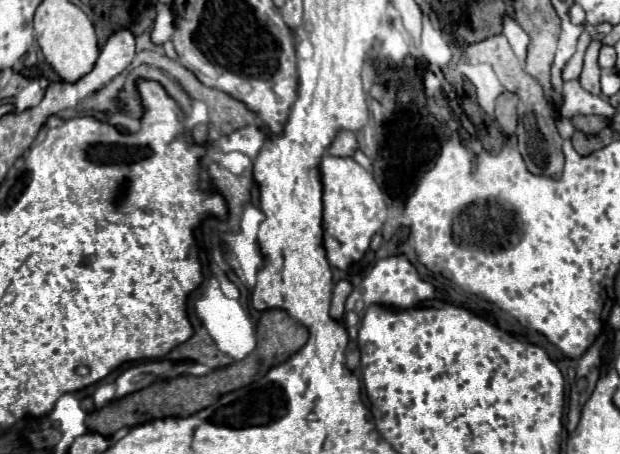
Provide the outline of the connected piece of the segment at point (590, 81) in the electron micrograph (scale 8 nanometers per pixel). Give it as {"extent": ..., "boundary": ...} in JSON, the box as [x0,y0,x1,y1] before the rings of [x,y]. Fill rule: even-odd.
{"extent":[579,46,601,94],"boundary":[[[589,46],[585,52],[585,64],[583,64],[583,72],[579,76],[579,82],[591,94],[599,94],[599,76],[601,76],[601,70],[597,64],[597,46]],[[589,50],[595,50],[595,54],[589,54]]]}

